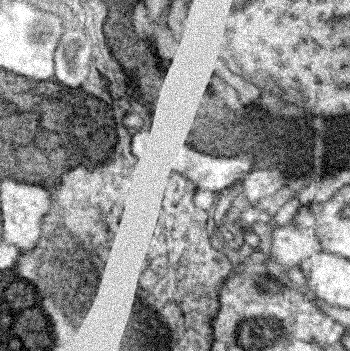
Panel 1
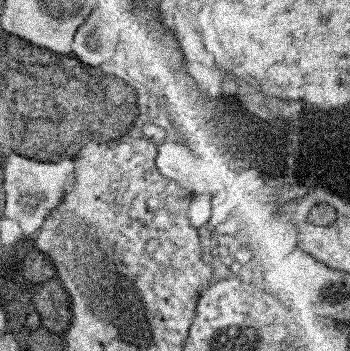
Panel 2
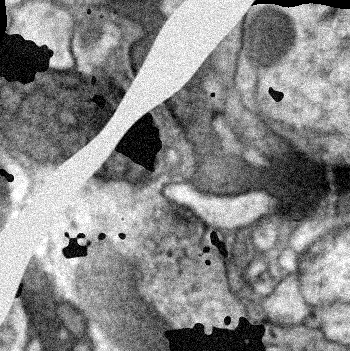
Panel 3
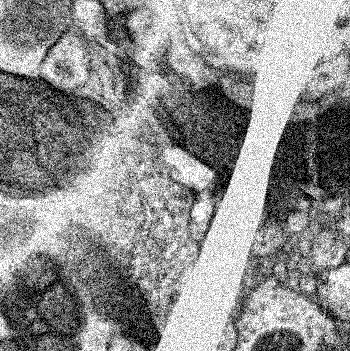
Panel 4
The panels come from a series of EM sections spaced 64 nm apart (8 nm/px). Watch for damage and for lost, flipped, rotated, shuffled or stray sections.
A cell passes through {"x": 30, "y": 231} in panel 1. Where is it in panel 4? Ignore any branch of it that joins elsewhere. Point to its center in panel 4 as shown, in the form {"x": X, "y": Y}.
{"x": 23, "y": 227}

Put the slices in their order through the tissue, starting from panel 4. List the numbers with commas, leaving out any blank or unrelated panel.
4, 2, 1, 3

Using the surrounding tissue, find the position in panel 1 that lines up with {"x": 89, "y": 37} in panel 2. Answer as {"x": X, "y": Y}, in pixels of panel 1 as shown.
{"x": 66, "y": 63}

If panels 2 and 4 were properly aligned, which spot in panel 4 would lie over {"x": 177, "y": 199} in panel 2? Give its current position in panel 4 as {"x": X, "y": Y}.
{"x": 180, "y": 199}

